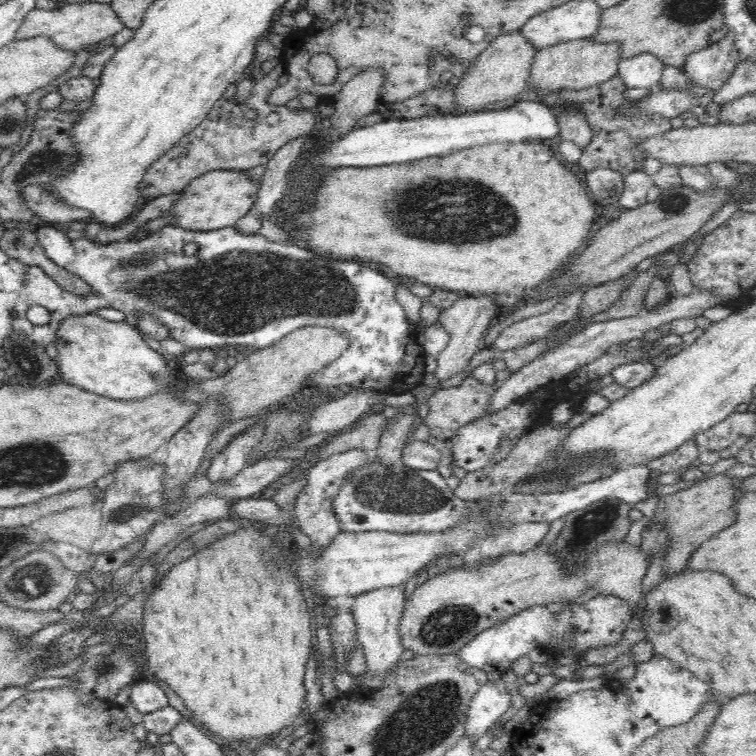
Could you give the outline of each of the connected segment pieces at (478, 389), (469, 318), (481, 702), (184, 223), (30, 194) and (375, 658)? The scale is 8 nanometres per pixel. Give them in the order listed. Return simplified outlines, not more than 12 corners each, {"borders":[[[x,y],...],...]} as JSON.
{"borders":[[[474,377],[438,387],[424,423],[445,442],[486,414],[502,384]],[[463,295],[437,322],[450,334],[438,382],[462,372],[499,312],[498,295]],[[487,682],[468,706],[472,745],[508,710],[506,682]],[[210,170],[188,183],[169,224],[196,232],[234,227],[260,181]],[[44,187],[21,196],[44,224],[94,221],[84,208],[65,204]],[[403,582],[354,597],[366,655],[361,690],[378,690],[402,660]]]}

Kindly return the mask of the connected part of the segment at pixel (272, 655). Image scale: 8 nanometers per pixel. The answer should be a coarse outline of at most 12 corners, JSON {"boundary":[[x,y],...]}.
{"boundary":[[269,531],[143,604],[146,673],[220,743],[301,715],[314,626]]}

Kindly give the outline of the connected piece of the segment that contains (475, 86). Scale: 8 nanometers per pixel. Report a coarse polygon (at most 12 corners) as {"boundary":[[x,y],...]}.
{"boundary":[[497,36],[454,88],[458,112],[523,96],[538,50]]}

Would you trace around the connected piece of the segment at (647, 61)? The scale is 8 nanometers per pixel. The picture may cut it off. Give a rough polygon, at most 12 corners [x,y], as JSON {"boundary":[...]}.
{"boundary":[[652,54],[622,59],[628,89],[659,85],[665,65]]}

